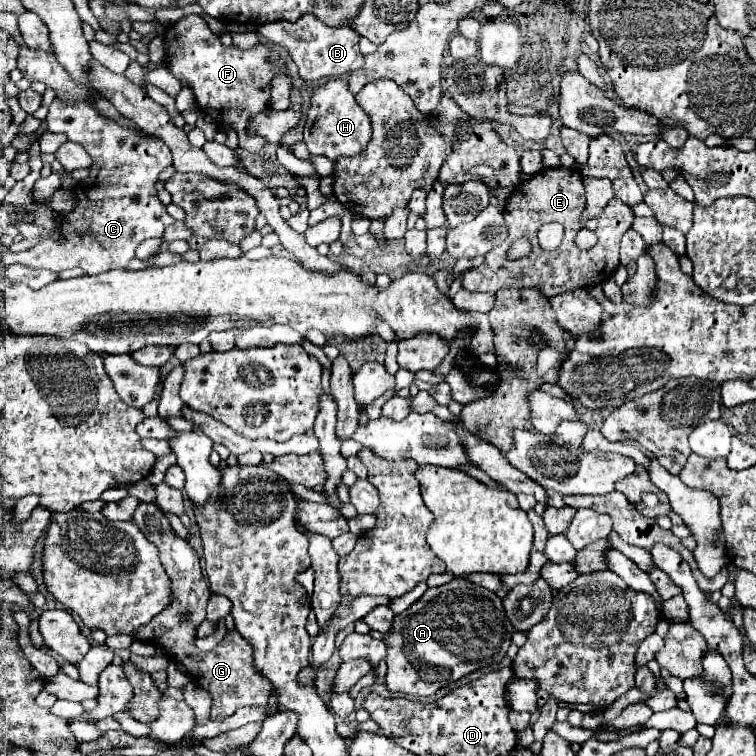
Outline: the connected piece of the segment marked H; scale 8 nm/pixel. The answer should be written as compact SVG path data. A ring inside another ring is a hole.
M331 79L313 91L307 109L305 137L303 137L303 141L309 147L309 153L325 155L331 161L339 157L353 157L365 149L369 139L371 139L371 121L367 113L357 105L351 91L347 89L347 81Z

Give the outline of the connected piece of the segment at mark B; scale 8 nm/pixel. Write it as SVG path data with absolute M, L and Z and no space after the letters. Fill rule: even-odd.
M303 15L299 21L273 21L259 27L259 33L285 47L291 59L299 69L299 77L305 81L317 81L323 77L341 77L357 71L363 65L363 55L359 51L359 33L355 33L349 25L343 27L329 27L323 25L317 17Z

